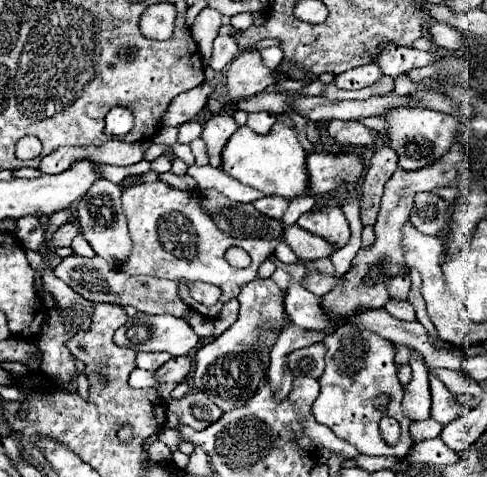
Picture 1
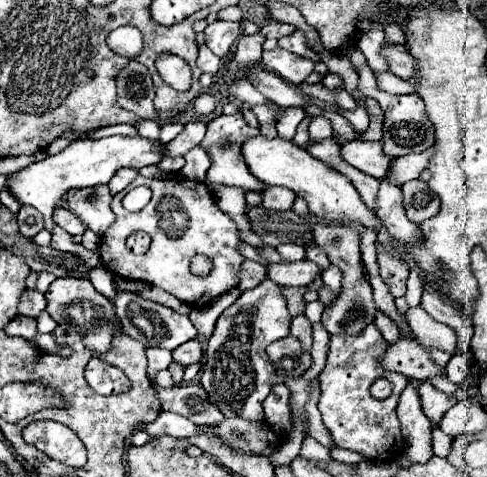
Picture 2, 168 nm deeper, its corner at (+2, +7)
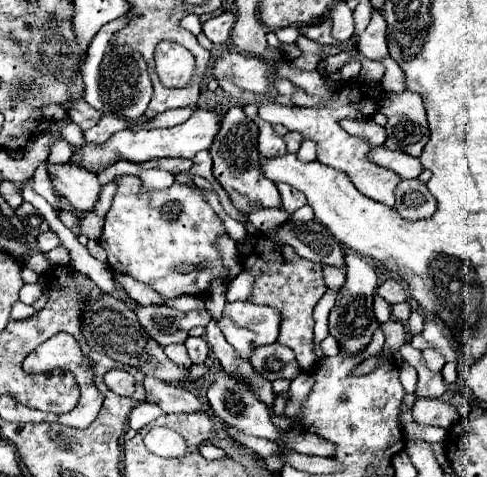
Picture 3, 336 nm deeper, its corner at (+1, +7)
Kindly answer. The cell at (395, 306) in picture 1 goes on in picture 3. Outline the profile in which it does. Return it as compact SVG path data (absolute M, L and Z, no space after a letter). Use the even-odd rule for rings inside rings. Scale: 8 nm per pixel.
M402 301L402 303L392 305L392 315L394 315L394 319L400 321L400 323L406 323L406 321L410 319L410 313L412 313L412 309L410 309L408 301Z

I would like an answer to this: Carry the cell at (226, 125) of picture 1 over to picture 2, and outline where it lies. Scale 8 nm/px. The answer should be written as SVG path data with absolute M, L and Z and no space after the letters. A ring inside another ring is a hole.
M241 113L235 115L221 115L213 121L207 123L207 135L201 141L201 147L209 153L211 157L211 169L207 171L207 185L231 185L231 187L241 187L241 189L259 189L263 191L265 185L259 185L259 181L255 181L251 177L251 173L247 173L247 165L243 165L243 155L239 153L239 145L243 145L243 137L251 137L259 133L257 129L251 129Z

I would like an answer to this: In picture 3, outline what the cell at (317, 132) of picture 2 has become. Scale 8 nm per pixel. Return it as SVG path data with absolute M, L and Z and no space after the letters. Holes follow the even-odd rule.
M302 141L302 147L300 147L300 151L296 153L296 157L298 157L300 161L306 161L306 163L316 161L316 145L314 145L312 141Z

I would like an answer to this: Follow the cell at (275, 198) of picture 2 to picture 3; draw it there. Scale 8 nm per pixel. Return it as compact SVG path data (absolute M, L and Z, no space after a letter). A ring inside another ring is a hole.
M278 183L278 191L280 191L280 197L282 197L282 207L288 213L294 213L302 205L306 205L306 197L294 187L290 187L286 183Z

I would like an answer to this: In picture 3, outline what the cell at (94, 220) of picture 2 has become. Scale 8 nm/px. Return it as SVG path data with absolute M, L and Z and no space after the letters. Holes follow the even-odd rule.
M48 163L46 167L54 189L66 197L74 209L82 213L94 207L102 189L94 171L74 163Z

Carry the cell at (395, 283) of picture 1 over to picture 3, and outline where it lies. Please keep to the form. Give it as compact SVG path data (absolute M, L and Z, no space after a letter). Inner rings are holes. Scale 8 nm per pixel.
M388 279L386 283L382 283L378 287L378 293L390 303L400 303L400 301L406 301L406 289L404 289L404 283L400 283L398 279Z

